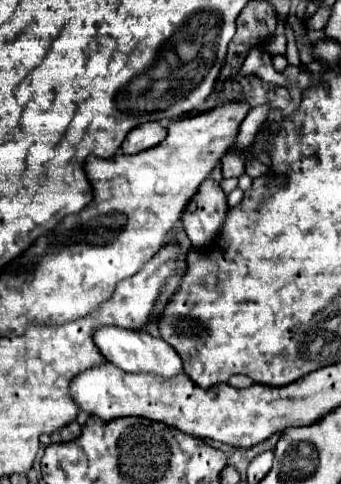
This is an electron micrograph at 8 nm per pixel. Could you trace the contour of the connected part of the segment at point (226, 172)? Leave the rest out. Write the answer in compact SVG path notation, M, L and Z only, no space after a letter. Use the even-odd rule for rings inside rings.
M231 151L227 153L227 157L223 157L221 161L221 173L223 173L223 179L229 179L229 177L241 177L245 175L245 161L241 161L241 153L237 151Z

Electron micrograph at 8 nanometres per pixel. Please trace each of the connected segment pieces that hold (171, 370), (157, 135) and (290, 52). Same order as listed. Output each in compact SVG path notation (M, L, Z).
M101 327L95 331L95 345L105 355L105 359L127 373L151 373L165 379L177 377L181 373L181 357L163 339L155 339L145 331L127 331L119 327Z
M157 121L143 123L143 125L137 125L135 129L129 131L129 135L125 137L121 149L123 149L123 153L133 155L133 153L145 151L149 147L155 147L165 137L167 137L167 129L161 123L157 123Z
M286 22L285 25L285 36L287 38L287 53L286 58L291 65L299 66L299 52L296 46L297 35L295 30Z

